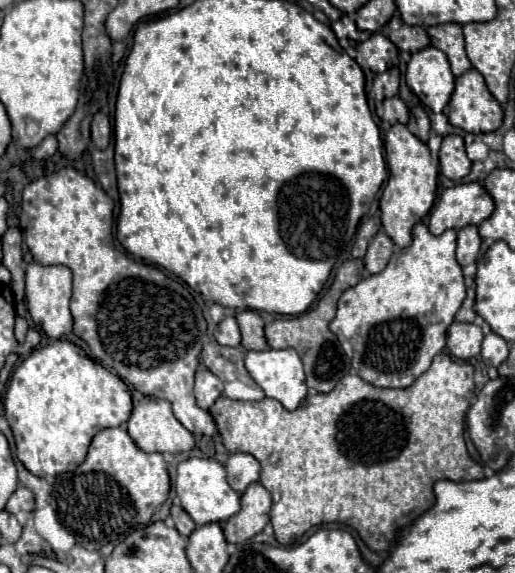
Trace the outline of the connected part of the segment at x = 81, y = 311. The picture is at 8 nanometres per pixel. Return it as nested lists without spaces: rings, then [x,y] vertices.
[[[66,167],[26,185],[22,195],[20,227],[34,261],[42,265],[64,265],[72,271],[74,293],[70,311],[74,317],[74,335],[88,343],[96,361],[140,393],[170,401],[176,419],[190,433],[214,437],[218,429],[210,411],[200,409],[192,395],[194,373],[202,351],[202,337],[206,335],[202,311],[192,293],[178,281],[164,275],[158,267],[136,263],[114,247],[112,207],[112,199],[100,187],[96,187],[92,179],[80,175],[72,167]]]

